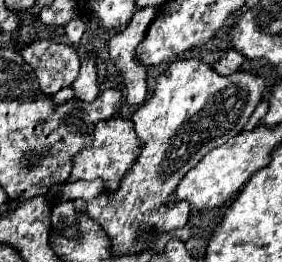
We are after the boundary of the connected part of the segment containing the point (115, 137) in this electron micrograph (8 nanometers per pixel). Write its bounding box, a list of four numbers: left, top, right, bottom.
[68,117,140,193]

